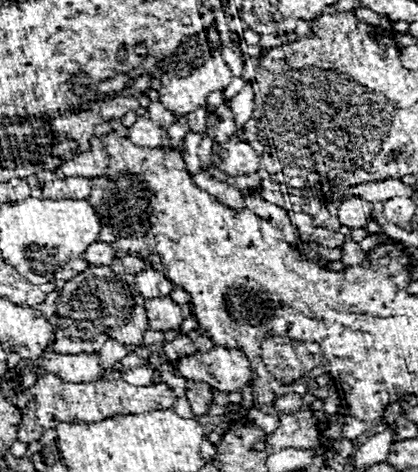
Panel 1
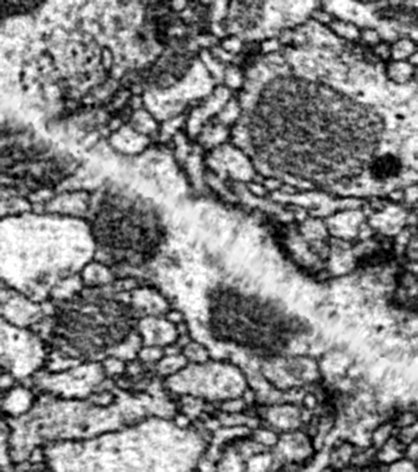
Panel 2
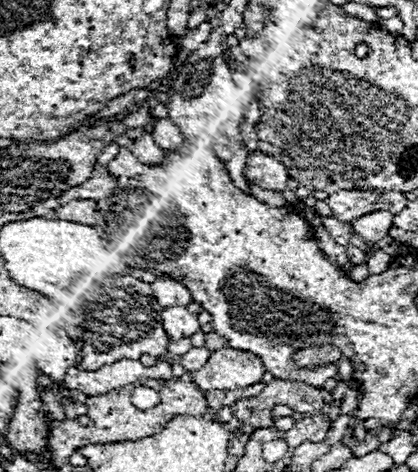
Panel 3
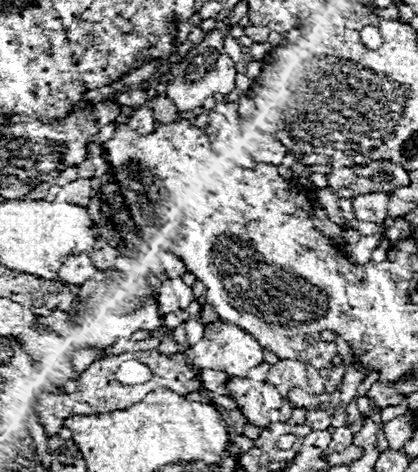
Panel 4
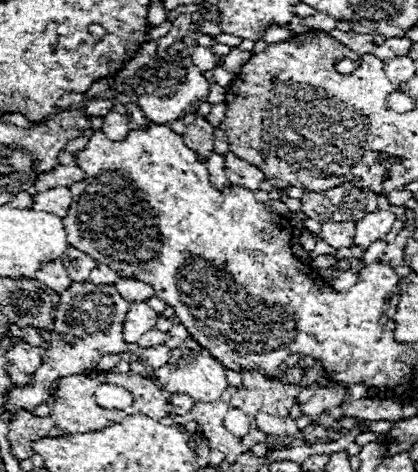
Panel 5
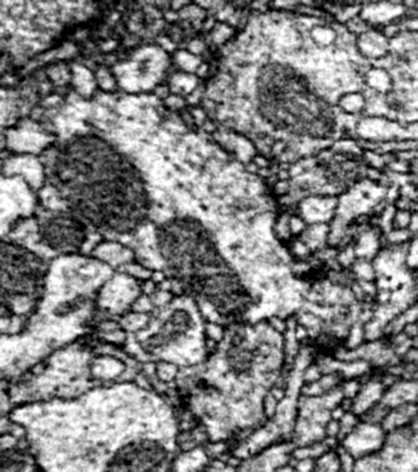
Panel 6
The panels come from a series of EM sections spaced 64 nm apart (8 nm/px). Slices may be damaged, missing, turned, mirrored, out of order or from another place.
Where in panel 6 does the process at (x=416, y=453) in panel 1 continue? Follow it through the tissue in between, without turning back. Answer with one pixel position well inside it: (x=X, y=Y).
(x=365, y=439)

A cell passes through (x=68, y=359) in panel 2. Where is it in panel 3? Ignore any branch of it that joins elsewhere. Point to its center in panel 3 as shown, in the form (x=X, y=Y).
(x=124, y=319)

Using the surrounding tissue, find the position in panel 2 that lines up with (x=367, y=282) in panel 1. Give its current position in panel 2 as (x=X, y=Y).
(x=356, y=292)

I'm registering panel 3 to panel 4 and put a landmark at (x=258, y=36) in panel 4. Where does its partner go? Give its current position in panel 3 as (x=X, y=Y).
(x=249, y=45)

